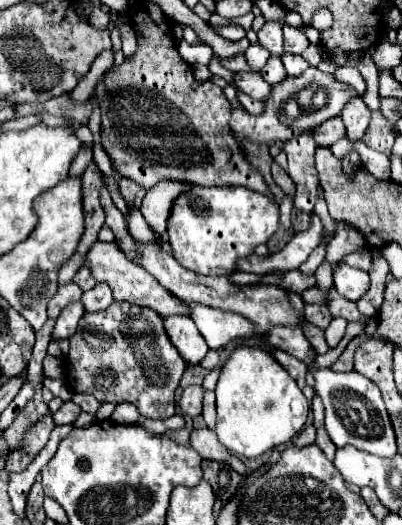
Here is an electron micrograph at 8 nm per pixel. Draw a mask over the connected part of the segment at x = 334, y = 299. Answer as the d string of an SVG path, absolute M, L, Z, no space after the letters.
M332 288L332 290L328 292L328 296L330 296L328 308L330 308L330 312L332 312L334 316L346 318L348 322L352 322L352 320L362 320L362 314L358 312L358 308L356 308L356 302L352 302L352 300L346 300L344 296L340 296L336 288Z

